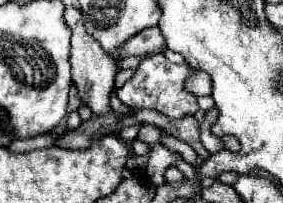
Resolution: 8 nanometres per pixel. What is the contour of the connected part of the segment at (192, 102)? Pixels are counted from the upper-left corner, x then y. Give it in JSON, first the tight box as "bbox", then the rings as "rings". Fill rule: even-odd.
{"bbox":[116,54,198,118],"rings":[[[150,54],[144,56],[130,80],[122,88],[116,88],[116,96],[120,98],[122,104],[142,110],[142,108],[152,108],[158,110],[160,114],[168,118],[184,118],[192,116],[198,110],[198,96],[190,94],[186,90],[186,80],[192,76],[196,70],[190,64],[172,64],[164,58],[164,54]]]}

